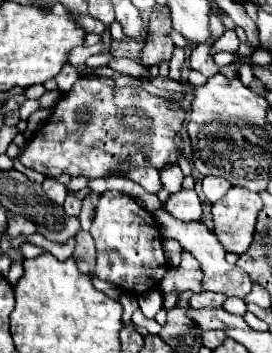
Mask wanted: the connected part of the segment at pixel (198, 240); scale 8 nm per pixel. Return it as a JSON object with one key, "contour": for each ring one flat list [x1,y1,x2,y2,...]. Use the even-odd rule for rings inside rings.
{"contour":[[159,210,159,212,155,214,155,222,157,222,157,226,159,226,161,236,177,240,177,242,183,246,183,250,191,252,191,254,199,260,201,270,203,270,203,284,201,284,203,290,225,294,225,296,237,296,237,298,245,298,245,296,249,294,249,290,251,290,251,280,249,280,249,276,247,276,241,268,231,266,231,264,225,260,225,250,223,246,217,242,217,236,207,230,205,224,201,224,201,222,181,222,181,220,173,218,173,216,171,216,169,212,165,212,165,210]]}

